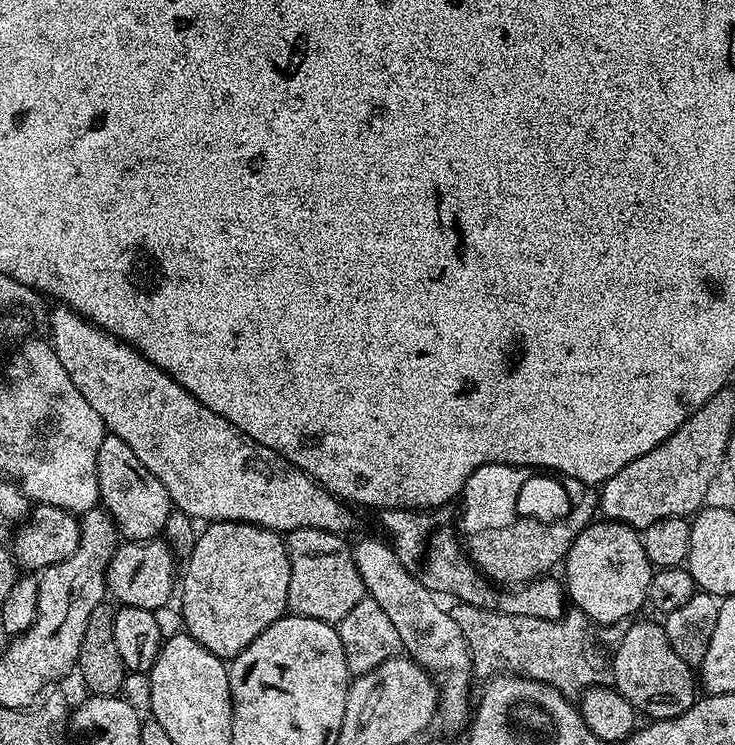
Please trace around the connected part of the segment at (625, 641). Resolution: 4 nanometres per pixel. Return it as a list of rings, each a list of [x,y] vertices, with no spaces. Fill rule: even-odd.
[[[639,620],[632,622],[637,624],[627,625],[629,628],[612,656],[611,683],[641,717],[648,716],[644,718],[649,721],[678,718],[678,714],[686,714],[698,699],[698,680],[693,665],[682,662],[682,658],[674,654],[674,646],[670,646],[666,638],[663,623]]]

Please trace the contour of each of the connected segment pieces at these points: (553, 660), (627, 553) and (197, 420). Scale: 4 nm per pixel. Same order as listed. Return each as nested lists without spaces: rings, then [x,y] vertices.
[[[453,603],[450,608],[455,622],[462,630],[472,660],[471,675],[478,681],[491,681],[494,676],[525,676],[528,680],[537,680],[557,688],[563,696],[579,697],[597,683],[596,668],[588,657],[588,636],[584,633],[586,620],[579,611],[572,610],[562,620],[530,618],[522,614],[506,614],[490,608],[479,608],[473,604]]]
[[[606,519],[589,524],[578,538],[574,538],[568,555],[562,561],[563,568],[567,599],[571,603],[573,600],[577,604],[573,605],[589,621],[597,620],[600,624],[616,624],[619,620],[635,617],[635,612],[645,607],[654,571],[646,558],[640,532],[628,524]]]
[[[56,306],[52,312],[50,343],[58,354],[58,362],[66,366],[66,374],[70,374],[82,398],[94,406],[105,429],[111,435],[122,438],[122,442],[138,454],[142,466],[146,466],[146,470],[150,470],[150,474],[166,486],[166,494],[173,505],[193,521],[229,520],[257,524],[281,534],[299,528],[348,534],[355,526],[356,516],[352,513],[355,511],[345,501],[333,496],[317,480],[307,476],[302,469],[295,468],[274,450],[254,442],[254,438],[238,430],[238,426],[226,422],[226,418],[214,414],[214,410],[202,406],[202,402],[198,402],[198,398],[187,392],[169,372],[154,366],[154,362],[150,362],[131,344],[125,344],[117,336],[97,328],[67,306]]]

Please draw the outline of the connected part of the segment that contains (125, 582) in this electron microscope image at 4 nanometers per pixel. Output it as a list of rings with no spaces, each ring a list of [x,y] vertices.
[[[164,538],[145,540],[143,542],[124,542],[112,555],[112,562],[108,565],[106,573],[106,588],[113,601],[121,600],[119,603],[125,608],[141,608],[156,612],[168,604],[172,591],[178,588],[178,568],[176,572],[177,557],[173,553],[172,545]]]

